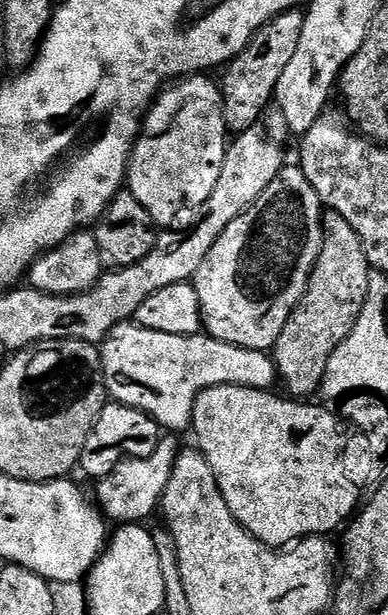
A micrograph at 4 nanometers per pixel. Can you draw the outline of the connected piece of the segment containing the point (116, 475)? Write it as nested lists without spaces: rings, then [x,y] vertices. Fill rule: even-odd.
[[[163,434],[159,438],[156,449],[149,457],[126,459],[120,465],[116,465],[116,469],[112,469],[112,473],[108,473],[103,479],[99,479],[93,484],[95,495],[93,495],[93,498],[96,500],[103,516],[111,524],[145,524],[148,521],[146,519],[159,514],[164,489],[168,489],[172,469],[176,465],[180,454],[178,439],[177,434]]]

